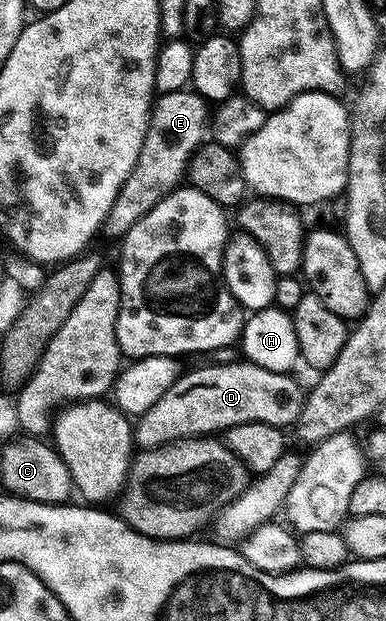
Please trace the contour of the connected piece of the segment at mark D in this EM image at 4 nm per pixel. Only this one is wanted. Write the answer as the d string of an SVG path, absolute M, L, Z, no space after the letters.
M241 362L242 364L206 364L203 368L194 368L191 372L183 371L178 379L168 390L164 392L163 396L158 402L152 404L145 410L143 414L133 421L132 427L134 430L134 442L139 449L143 448L159 448L161 444L171 444L177 440L187 440L193 436L210 436L211 434L225 433L226 429L232 426L240 426L241 424L267 424L268 426L276 426L280 429L285 429L286 424L293 425L298 419L298 415L302 413L304 407L304 388L301 388L296 381L293 380L293 375L290 372L276 373L272 370L265 369L262 366L251 364L249 362Z

